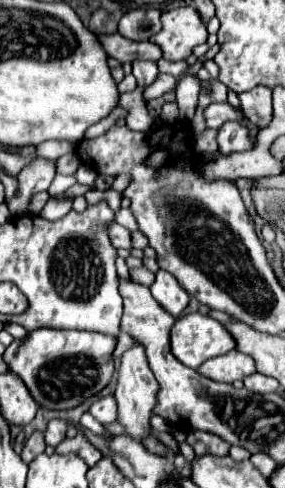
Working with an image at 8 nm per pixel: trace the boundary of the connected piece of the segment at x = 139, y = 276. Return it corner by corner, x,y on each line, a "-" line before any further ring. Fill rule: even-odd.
145,267
130,269
130,275
135,282
147,286
150,286
155,278
155,274

